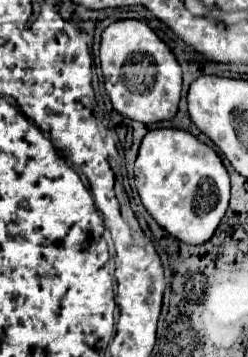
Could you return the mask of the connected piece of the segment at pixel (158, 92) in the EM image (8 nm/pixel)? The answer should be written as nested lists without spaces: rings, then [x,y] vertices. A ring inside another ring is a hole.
[[[118,21],[106,27],[100,45],[100,67],[112,107],[122,117],[144,125],[174,119],[182,91],[182,67],[148,23]]]

